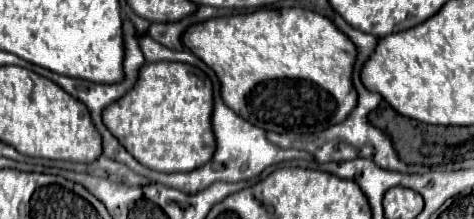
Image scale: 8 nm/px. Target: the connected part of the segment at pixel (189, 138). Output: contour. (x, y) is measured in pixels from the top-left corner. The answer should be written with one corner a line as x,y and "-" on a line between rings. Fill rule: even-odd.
145,63
133,89
103,109
103,123
115,139
145,167
161,173
193,171
215,151
211,131
213,85
209,77
187,63

